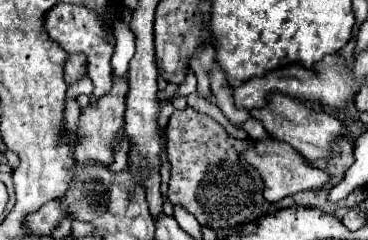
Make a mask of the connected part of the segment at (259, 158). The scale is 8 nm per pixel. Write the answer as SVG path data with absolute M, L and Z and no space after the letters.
M271 137L269 139L263 139L263 141L257 141L257 147L251 149L251 151L247 151L247 155L243 155L243 159L247 159L263 175L263 181L265 181L263 195L271 203L287 197L287 195L299 193L299 191L323 189L331 181L331 175L325 169L313 167L289 143L283 143L283 141L277 141L277 139L271 139Z

